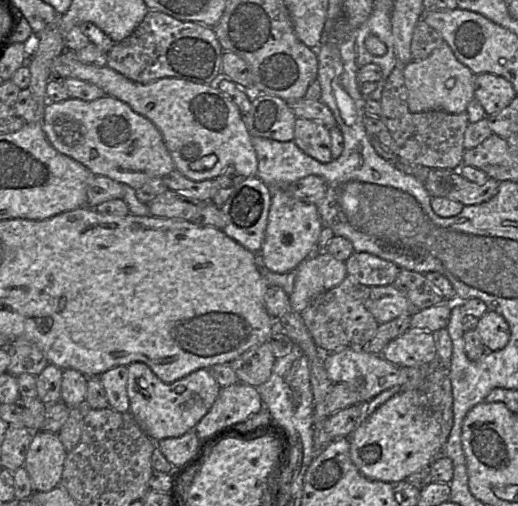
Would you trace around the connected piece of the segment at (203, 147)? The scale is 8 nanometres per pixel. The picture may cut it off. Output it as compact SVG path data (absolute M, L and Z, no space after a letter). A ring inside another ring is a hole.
M65 50L51 63L51 77L54 79L77 78L95 84L105 95L115 97L126 103L132 110L150 120L160 131L174 167L190 180L202 181L214 179L224 174L231 167L243 177L254 177L257 174L257 157L251 142L244 115L231 98L218 88L209 84L200 84L185 79L166 77L148 84L134 82L108 66L97 66L80 62L75 57L76 51ZM209 155L216 155L217 161L213 167L206 167Z

